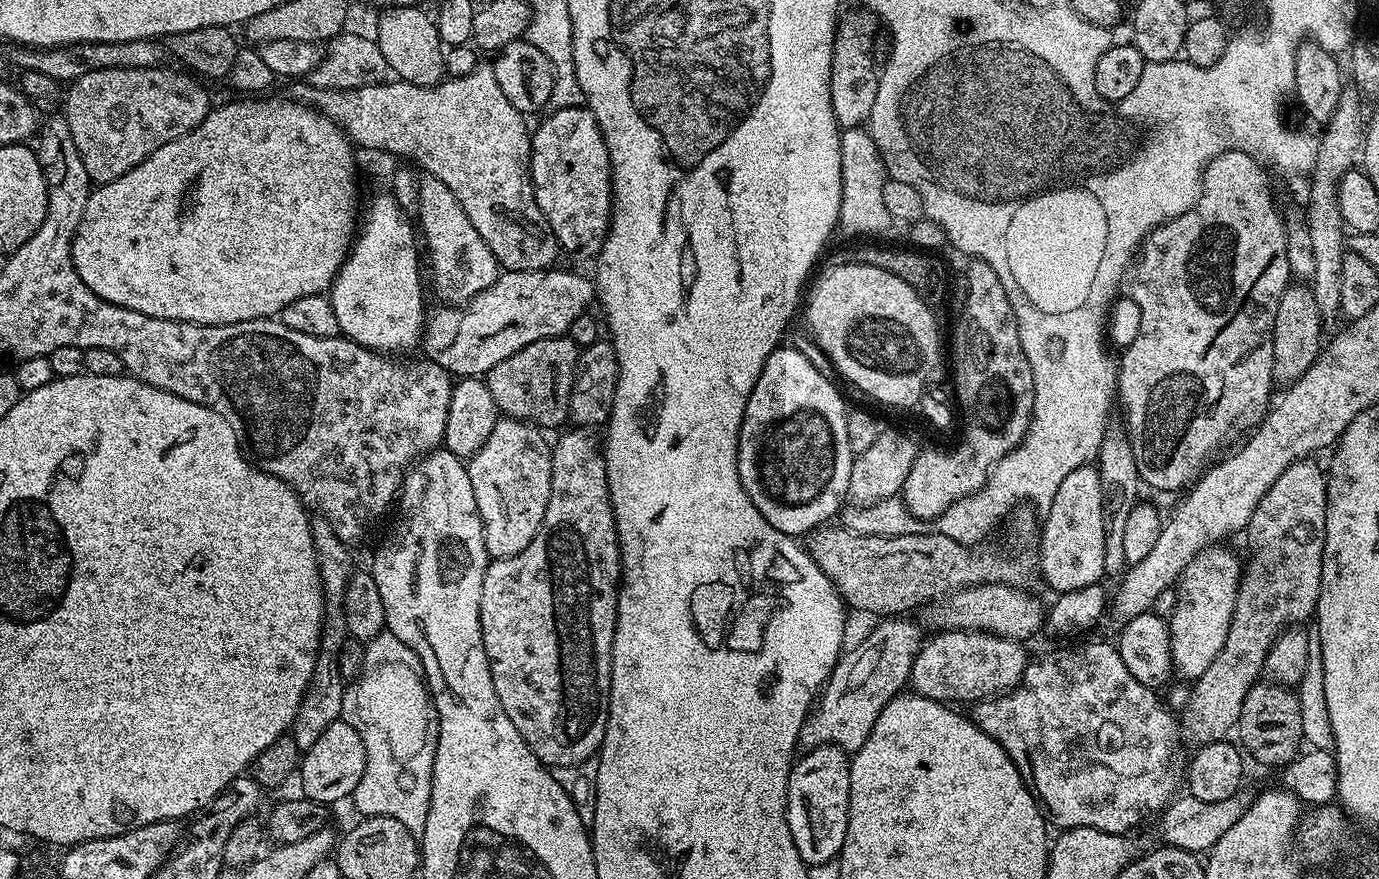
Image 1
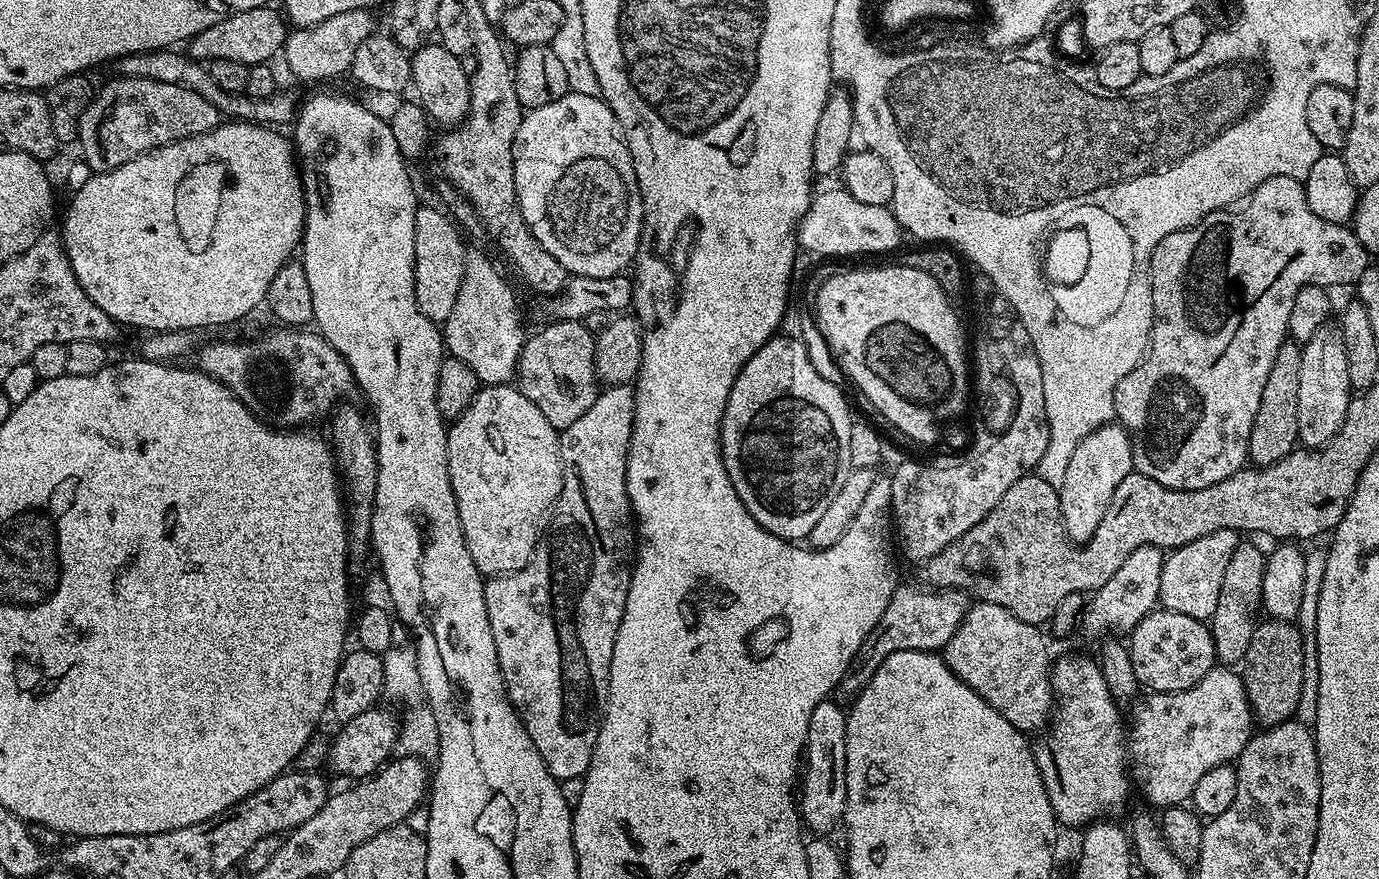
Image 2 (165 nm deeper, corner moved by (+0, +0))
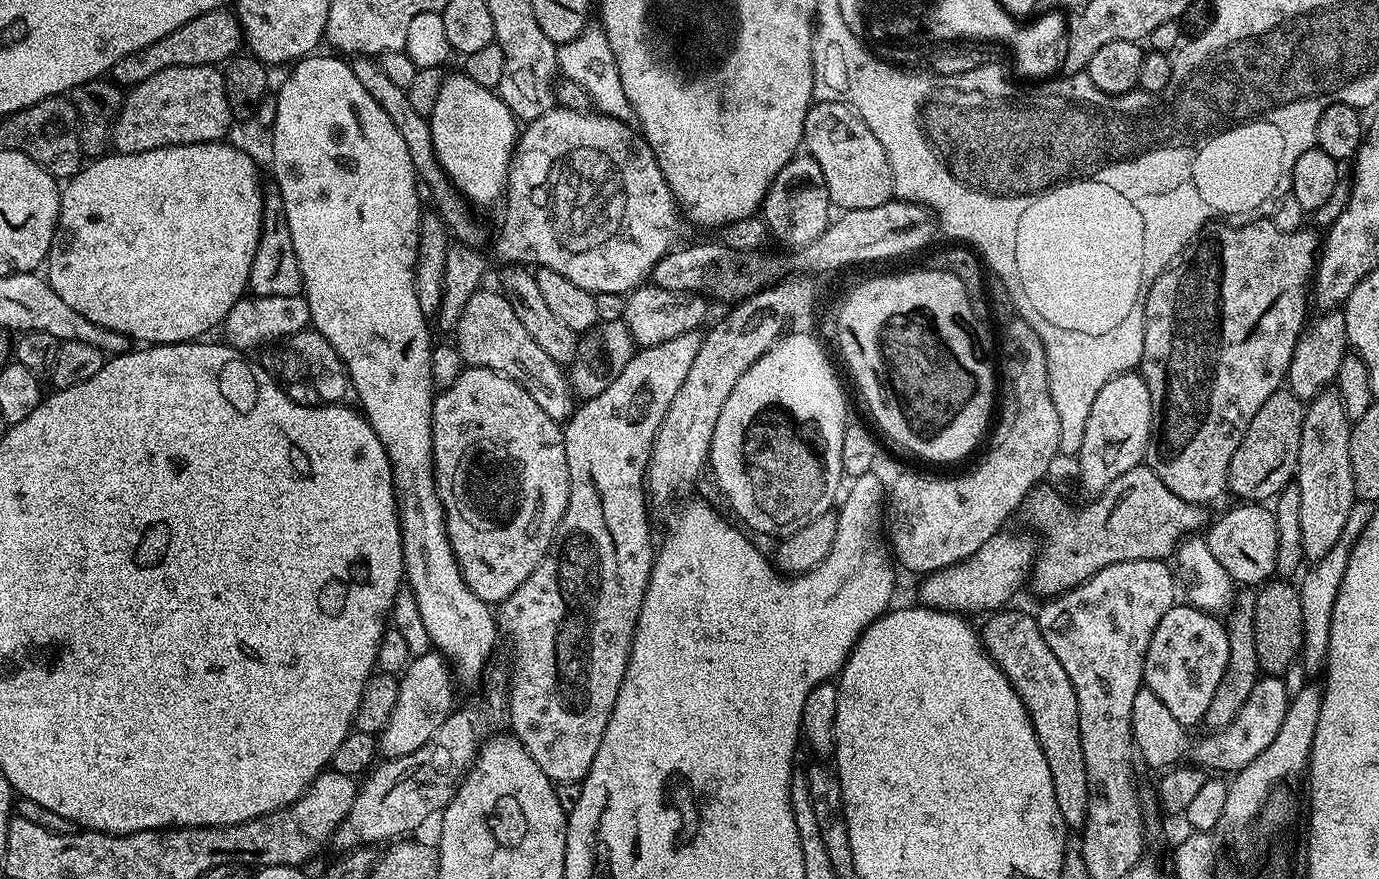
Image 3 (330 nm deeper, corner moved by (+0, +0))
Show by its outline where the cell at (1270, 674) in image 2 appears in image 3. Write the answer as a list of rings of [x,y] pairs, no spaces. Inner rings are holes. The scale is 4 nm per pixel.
[[[1272,580],[1255,593],[1254,639],[1260,669],[1267,675],[1283,675],[1303,651],[1302,604],[1299,589],[1288,580]]]

